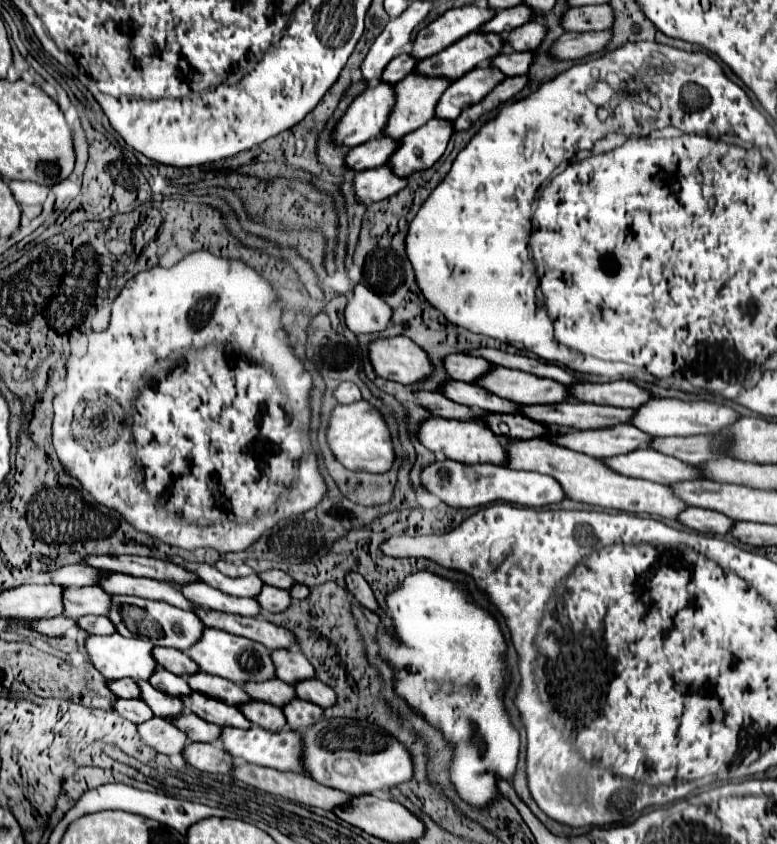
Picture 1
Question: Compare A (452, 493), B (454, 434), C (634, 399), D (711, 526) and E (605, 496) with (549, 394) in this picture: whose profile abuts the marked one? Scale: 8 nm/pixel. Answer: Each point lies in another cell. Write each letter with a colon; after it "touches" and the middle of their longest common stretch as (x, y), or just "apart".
A: apart
B: apart
C: touches (570, 393)
D: apart
E: apart

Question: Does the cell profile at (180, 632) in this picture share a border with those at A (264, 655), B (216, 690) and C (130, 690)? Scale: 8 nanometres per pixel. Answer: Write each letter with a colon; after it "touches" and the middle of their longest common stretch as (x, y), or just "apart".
A: touches (198, 641)
B: apart
C: apart

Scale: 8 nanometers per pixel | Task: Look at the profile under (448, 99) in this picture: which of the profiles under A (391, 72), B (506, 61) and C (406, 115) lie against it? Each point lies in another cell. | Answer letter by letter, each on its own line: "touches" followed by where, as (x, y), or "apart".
A: apart
B: touches (498, 69)
C: touches (440, 97)

